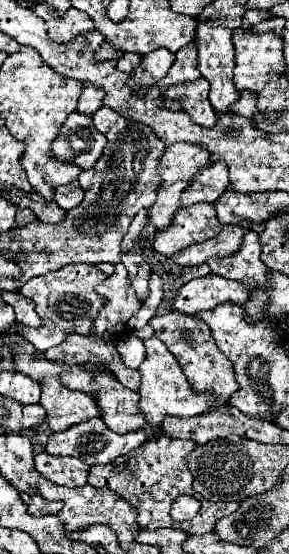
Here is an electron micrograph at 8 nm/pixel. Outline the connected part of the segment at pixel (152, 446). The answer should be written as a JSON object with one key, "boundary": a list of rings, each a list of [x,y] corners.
{"boundary":[[[156,437],[146,441],[142,447],[130,451],[130,455],[118,457],[110,465],[94,465],[88,475],[88,483],[94,487],[108,487],[110,491],[118,493],[124,501],[128,501],[136,511],[138,525],[142,529],[180,529],[188,535],[204,535],[214,529],[216,521],[224,515],[230,515],[234,509],[238,509],[238,503],[210,503],[202,501],[202,507],[198,511],[198,519],[190,521],[174,521],[170,517],[172,501],[180,495],[194,495],[192,489],[192,475],[186,467],[184,457],[196,447],[196,443],[190,443],[186,439],[170,439],[170,437]]]}

